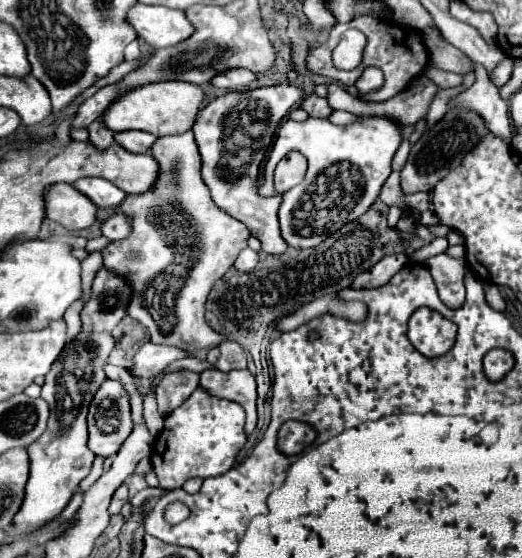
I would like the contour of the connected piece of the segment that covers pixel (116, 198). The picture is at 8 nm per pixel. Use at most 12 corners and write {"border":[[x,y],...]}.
{"border":[[98,176],[72,186],[98,208],[116,208],[126,196],[116,184]]}

